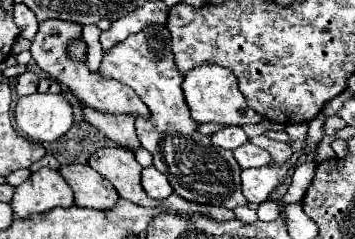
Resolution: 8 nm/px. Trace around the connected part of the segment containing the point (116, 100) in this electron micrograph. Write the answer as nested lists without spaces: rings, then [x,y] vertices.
[[[48,19],[48,21],[40,23],[40,29],[30,47],[30,53],[32,53],[34,61],[40,65],[40,69],[50,73],[58,83],[66,85],[90,109],[98,109],[98,111],[106,111],[106,113],[114,113],[114,115],[132,115],[134,119],[150,117],[150,111],[146,109],[146,105],[126,85],[106,79],[100,73],[90,73],[86,63],[76,63],[66,57],[66,45],[70,45],[70,41],[78,39],[82,35],[80,31],[82,31],[82,27],[78,27],[76,23],[70,23],[70,21]]]

